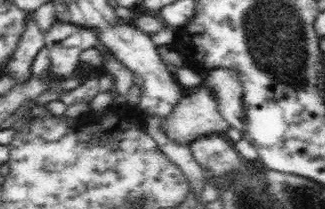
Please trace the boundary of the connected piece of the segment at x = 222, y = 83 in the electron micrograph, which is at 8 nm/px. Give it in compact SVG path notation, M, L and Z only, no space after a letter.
M214 68L202 85L213 92L218 111L226 119L229 126L243 130L246 124L242 83L237 72L231 68Z

